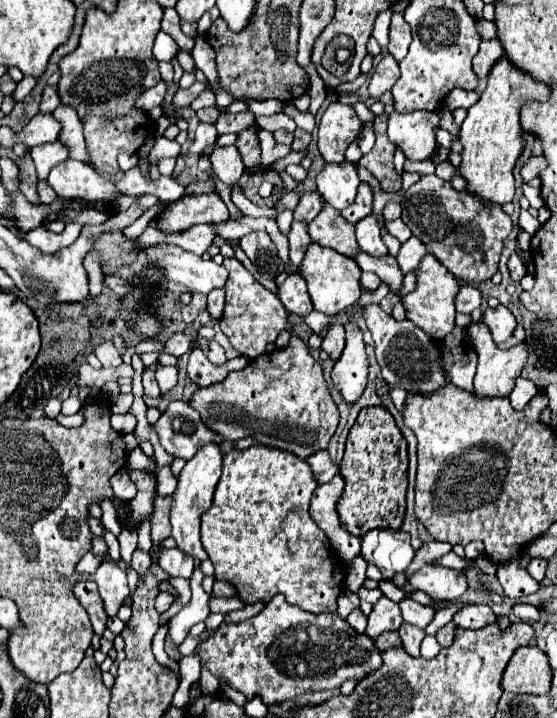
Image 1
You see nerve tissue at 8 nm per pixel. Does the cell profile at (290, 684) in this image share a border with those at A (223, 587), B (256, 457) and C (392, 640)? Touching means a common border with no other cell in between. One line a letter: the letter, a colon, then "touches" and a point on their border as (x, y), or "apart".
A: apart
B: touches (298, 606)
C: touches (375, 646)

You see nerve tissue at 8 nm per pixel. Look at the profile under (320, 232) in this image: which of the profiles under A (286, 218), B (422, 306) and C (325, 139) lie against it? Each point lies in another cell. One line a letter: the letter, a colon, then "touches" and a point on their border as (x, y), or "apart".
A: apart
B: apart
C: apart

